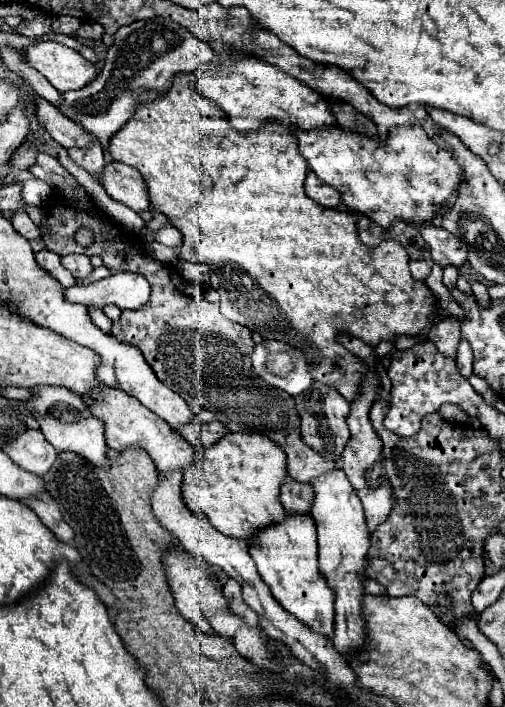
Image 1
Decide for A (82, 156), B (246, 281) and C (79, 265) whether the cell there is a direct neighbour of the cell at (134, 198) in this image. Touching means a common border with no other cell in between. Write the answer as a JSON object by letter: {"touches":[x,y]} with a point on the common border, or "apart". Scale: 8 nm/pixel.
{"A":{"touches":[102,173]},"B":{"touches":[141,177]},"C":"apart"}

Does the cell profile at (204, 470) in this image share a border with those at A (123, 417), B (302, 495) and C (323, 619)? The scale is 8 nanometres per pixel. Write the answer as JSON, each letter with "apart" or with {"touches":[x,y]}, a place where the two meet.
{"A":{"touches":[191,466]},"B":{"touches":[279,496]},"C":{"touches":[267,527]}}

